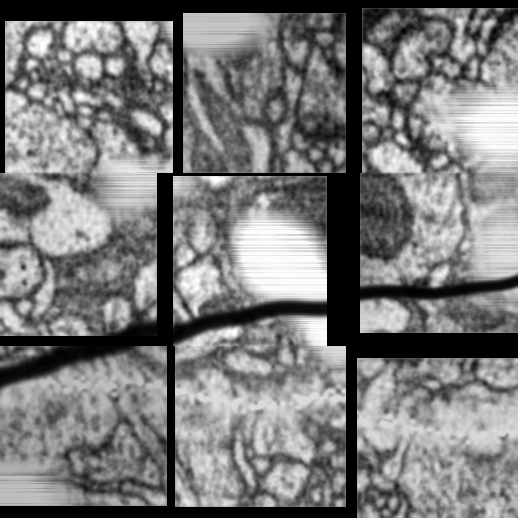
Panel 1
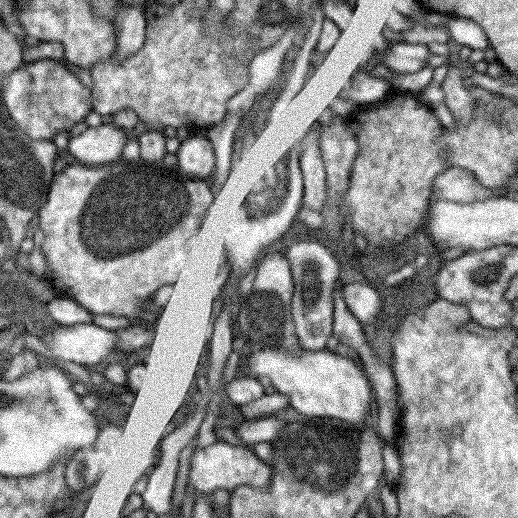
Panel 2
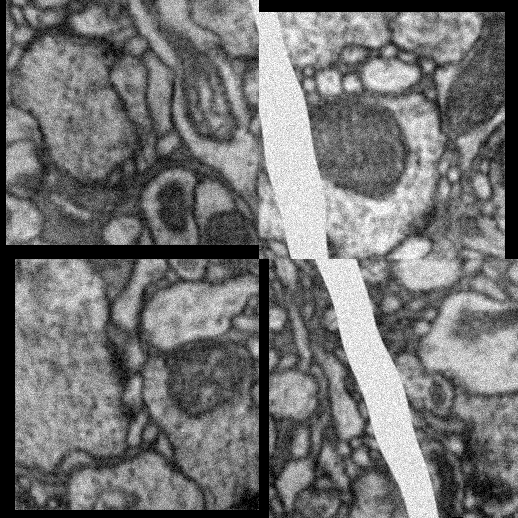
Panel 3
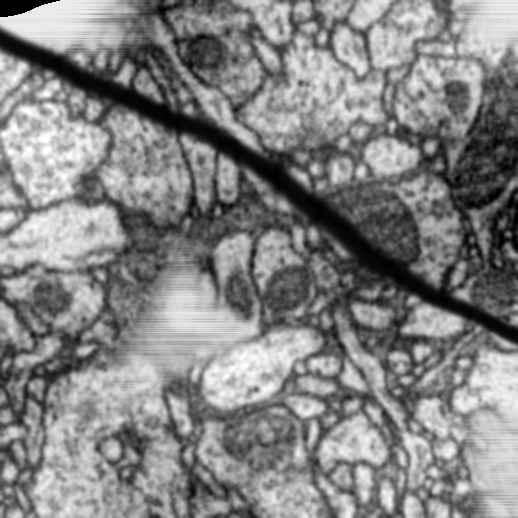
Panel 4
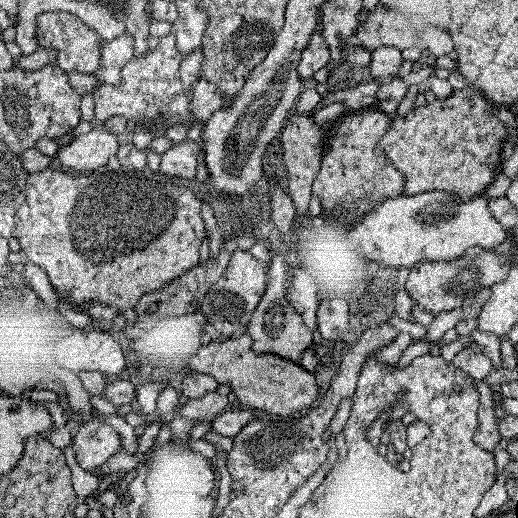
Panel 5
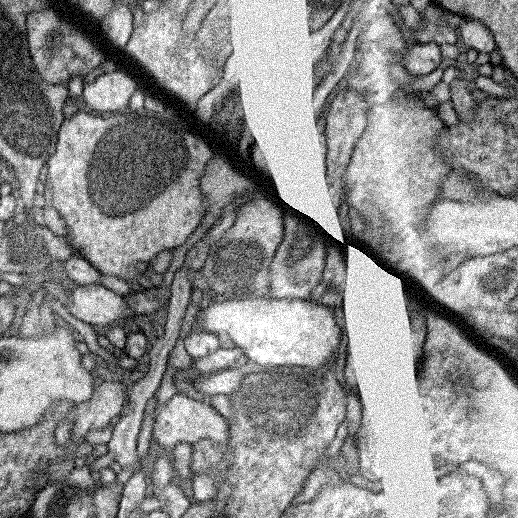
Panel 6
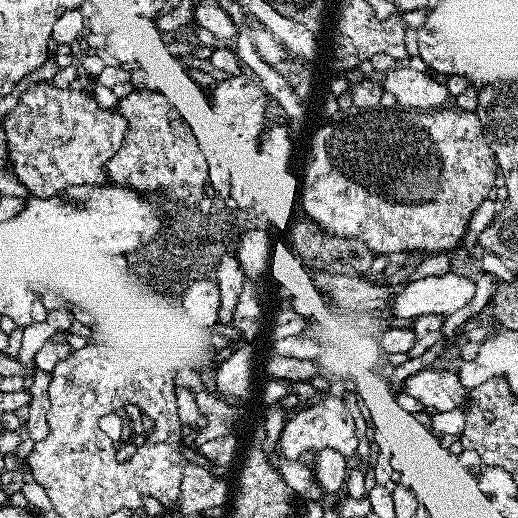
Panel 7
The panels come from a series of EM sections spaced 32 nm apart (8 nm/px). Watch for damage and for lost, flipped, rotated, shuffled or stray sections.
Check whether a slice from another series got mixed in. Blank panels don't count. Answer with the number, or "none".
none

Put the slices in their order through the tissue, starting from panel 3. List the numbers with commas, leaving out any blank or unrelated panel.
3, 2, 6, 4, 7, 5, 1

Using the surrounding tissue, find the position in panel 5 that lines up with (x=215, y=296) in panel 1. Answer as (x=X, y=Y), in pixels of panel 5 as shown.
(x=230, y=289)

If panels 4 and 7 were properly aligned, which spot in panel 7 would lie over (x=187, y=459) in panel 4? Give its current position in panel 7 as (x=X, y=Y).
(x=186, y=446)

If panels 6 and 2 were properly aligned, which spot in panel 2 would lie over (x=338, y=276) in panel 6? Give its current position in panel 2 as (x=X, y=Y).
(x=348, y=327)

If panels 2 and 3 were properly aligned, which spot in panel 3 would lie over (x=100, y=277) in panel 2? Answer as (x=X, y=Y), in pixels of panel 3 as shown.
(x=381, y=216)

